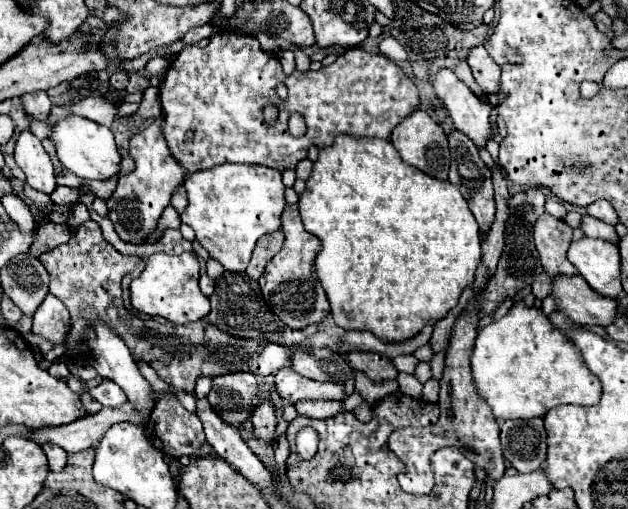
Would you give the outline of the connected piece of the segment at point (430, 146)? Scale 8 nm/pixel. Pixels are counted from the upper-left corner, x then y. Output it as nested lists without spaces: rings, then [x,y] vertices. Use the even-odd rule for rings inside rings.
[[[415,111],[405,121],[401,121],[391,135],[391,143],[399,151],[401,159],[423,173],[435,177],[435,179],[447,179],[449,173],[449,147],[447,147],[447,135],[443,129],[431,119],[427,111]]]

